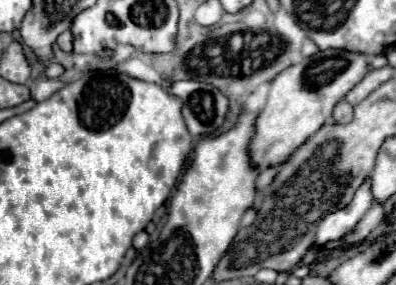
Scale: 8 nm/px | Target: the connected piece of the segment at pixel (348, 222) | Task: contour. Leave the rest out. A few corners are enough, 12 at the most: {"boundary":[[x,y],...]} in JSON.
{"boundary":[[369,180],[341,212],[321,220],[315,246],[341,240],[371,208]]}

